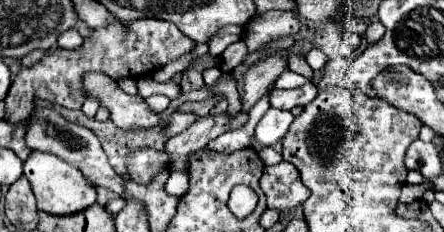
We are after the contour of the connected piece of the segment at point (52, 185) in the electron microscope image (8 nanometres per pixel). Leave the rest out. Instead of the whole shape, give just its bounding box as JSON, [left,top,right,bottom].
[24,150,98,216]

